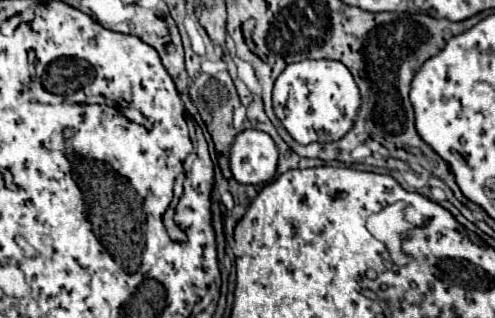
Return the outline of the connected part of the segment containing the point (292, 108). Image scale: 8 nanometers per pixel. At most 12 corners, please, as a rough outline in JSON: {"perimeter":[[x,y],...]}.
{"perimeter":[[302,60],[274,84],[298,144],[346,136],[362,104],[342,62]]}

